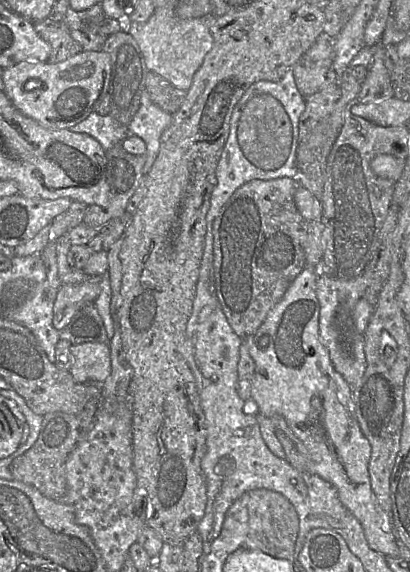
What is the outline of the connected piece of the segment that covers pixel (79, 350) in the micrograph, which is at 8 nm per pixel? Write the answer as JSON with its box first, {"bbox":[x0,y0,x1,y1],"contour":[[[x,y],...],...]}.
{"bbox":[69,344,111,385],"contour":[[[71,344],[69,372],[76,383],[101,385],[111,373],[109,344]]]}

